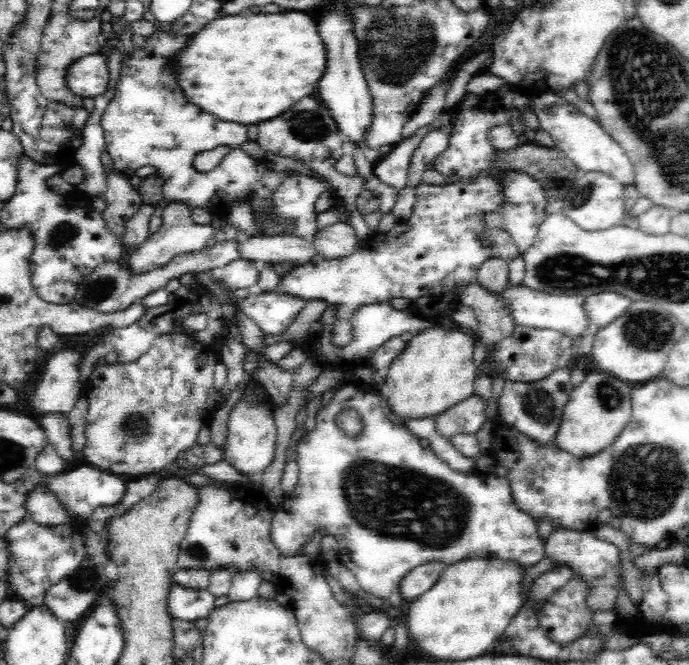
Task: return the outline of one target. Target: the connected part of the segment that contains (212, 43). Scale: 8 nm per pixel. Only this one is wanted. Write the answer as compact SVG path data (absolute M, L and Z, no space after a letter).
M284 12L284 14L250 14L250 16L228 16L217 18L218 22L202 28L202 32L192 34L194 42L190 42L190 50L180 50L178 54L186 52L186 58L174 58L174 70L178 68L178 60L182 60L182 72L176 73L176 78L182 76L178 85L202 110L210 110L210 114L218 114L218 118L226 118L226 122L238 124L256 124L264 120L272 120L286 112L292 104L300 102L306 96L312 96L320 76L326 68L326 48L320 40L316 30L317 19L304 12Z

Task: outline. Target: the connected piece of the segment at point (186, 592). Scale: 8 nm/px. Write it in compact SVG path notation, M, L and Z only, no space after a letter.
M173 582L168 594L168 610L173 618L195 623L209 616L215 600L216 597L208 589L186 589Z

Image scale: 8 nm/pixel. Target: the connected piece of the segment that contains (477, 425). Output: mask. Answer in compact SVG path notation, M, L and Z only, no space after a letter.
M475 394L458 402L436 417L436 433L446 441L458 434L476 434L489 420L484 414L484 407L483 400Z

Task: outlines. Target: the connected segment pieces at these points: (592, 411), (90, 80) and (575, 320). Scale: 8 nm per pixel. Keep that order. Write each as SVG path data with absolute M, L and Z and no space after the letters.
M602 371L587 374L570 393L557 431L557 441L554 442L556 447L578 458L588 458L604 450L632 420L630 392L633 387Z
M103 53L82 55L65 70L65 85L70 93L82 98L96 98L108 90L109 68Z
M523 284L510 285L500 295L507 301L507 308L511 310L516 326L526 326L537 330L551 329L562 333L566 338L576 340L583 335L589 326L589 318L585 311L584 295L554 295L546 292L531 290Z

